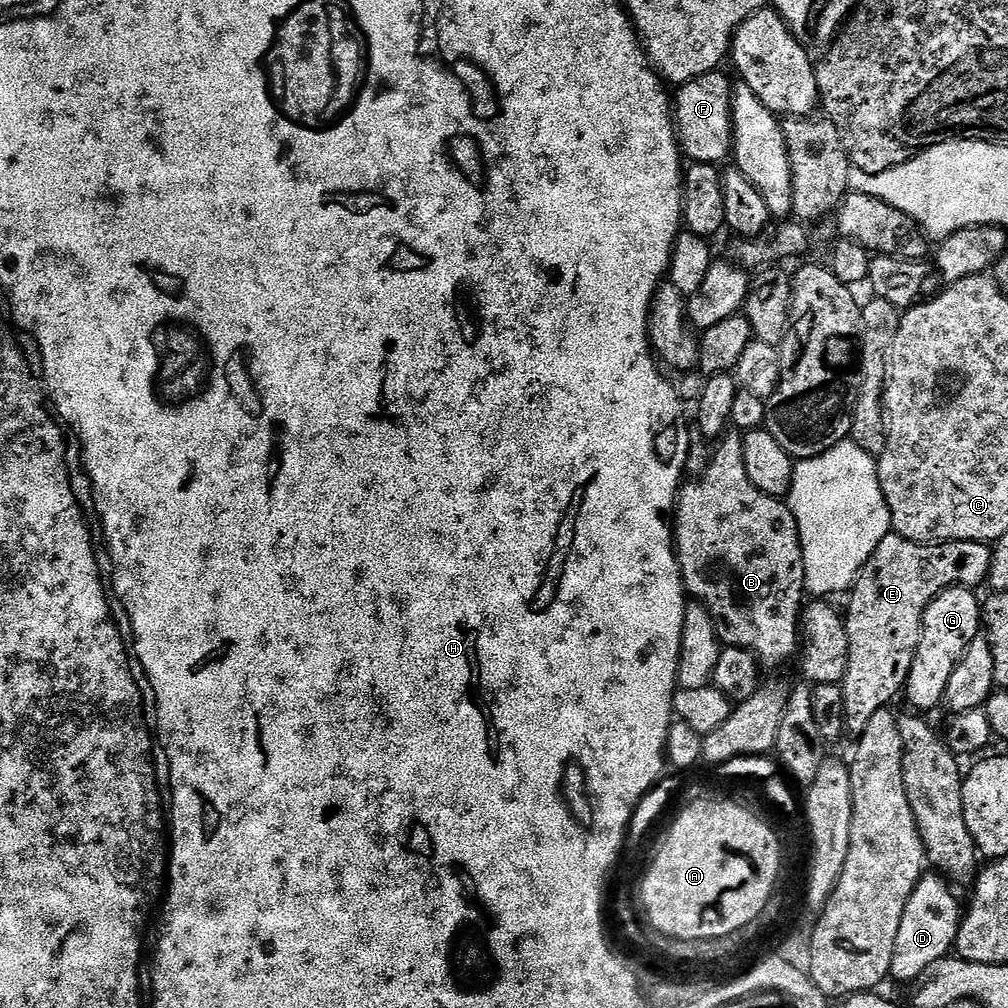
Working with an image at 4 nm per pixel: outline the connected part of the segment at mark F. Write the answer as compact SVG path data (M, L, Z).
M709 74L689 84L679 85L680 92L674 96L674 127L678 133L678 144L685 153L693 156L693 161L703 162L708 166L720 166L724 159L731 157L734 152L734 125L732 123L732 97L734 87L721 74Z

